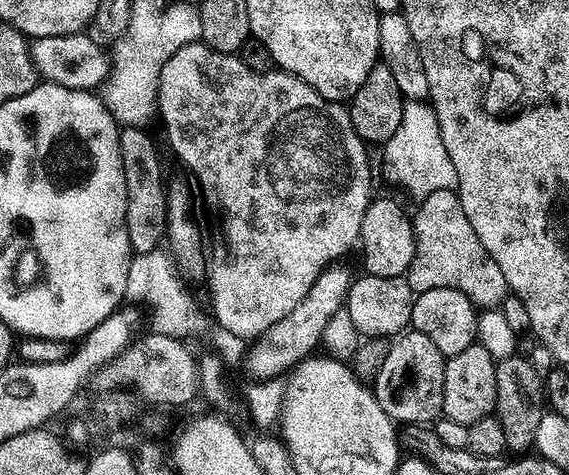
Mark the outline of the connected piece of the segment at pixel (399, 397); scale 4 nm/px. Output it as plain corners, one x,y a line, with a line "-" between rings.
412,328
396,335
389,343
389,351
383,360
371,389
379,408
397,424
432,424
442,417
443,372
445,355
423,336
423,332

